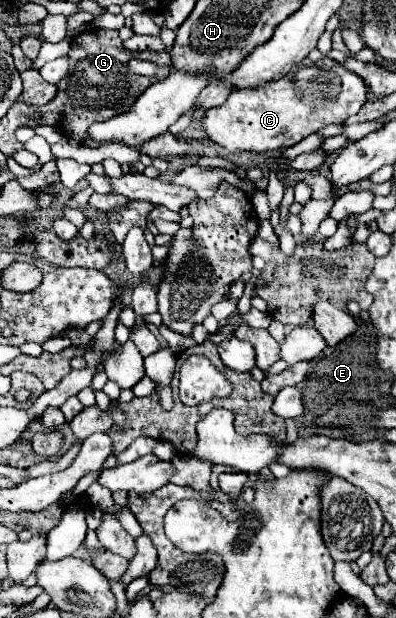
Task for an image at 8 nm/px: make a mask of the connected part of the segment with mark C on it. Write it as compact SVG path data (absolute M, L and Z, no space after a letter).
M305 58L303 62L297 64L297 70L291 70L281 80L261 84L257 88L237 90L227 98L225 104L209 108L205 112L205 118L201 120L201 128L211 142L227 148L229 152L257 152L257 154L275 152L279 148L295 146L309 134L319 132L329 124L343 124L345 118L361 110L365 100L367 100L367 86L365 80L361 80L361 76L345 70L341 64L329 58L323 58L319 62L311 62L309 58Z

